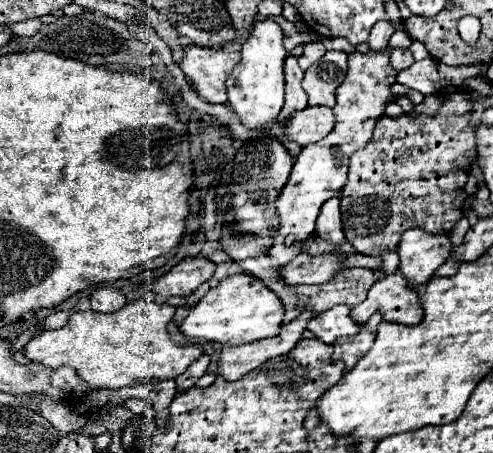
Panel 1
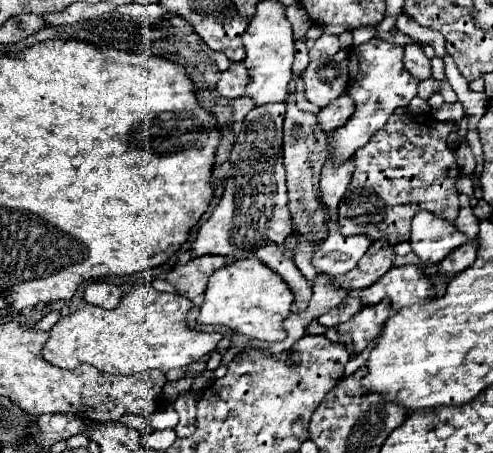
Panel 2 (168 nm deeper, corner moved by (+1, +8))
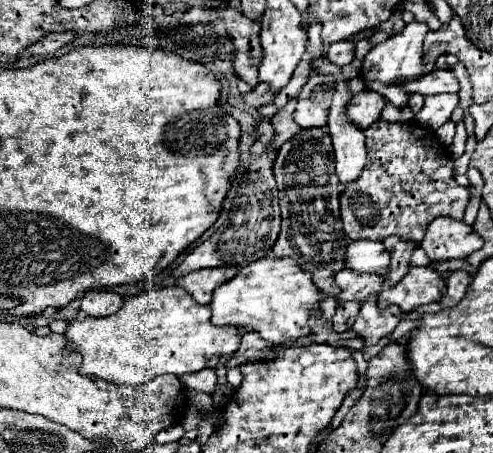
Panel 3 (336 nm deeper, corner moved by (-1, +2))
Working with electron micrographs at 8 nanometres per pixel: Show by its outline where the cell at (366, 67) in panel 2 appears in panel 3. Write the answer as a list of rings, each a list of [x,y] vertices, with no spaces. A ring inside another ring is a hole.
[[[412,20],[410,24],[404,26],[402,32],[398,34],[392,34],[386,42],[374,46],[366,58],[364,58],[364,64],[362,64],[362,78],[368,78],[368,80],[380,80],[380,82],[386,82],[386,84],[392,84],[396,78],[412,78],[412,80],[418,80],[420,78],[420,72],[422,72],[422,42],[424,42],[424,34],[428,32],[430,28],[424,24],[424,22],[418,22],[418,20]]]

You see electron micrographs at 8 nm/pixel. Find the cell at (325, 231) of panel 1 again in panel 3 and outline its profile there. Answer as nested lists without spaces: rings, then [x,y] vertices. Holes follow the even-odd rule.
[[[322,52],[322,56],[318,56],[316,60],[312,60],[312,68],[318,74],[328,74],[334,80],[334,98],[332,98],[332,106],[330,106],[330,116],[328,116],[328,134],[332,138],[332,146],[334,146],[334,154],[336,154],[336,174],[340,178],[342,186],[348,186],[350,182],[354,182],[360,172],[364,170],[364,162],[366,162],[366,146],[364,146],[364,132],[358,130],[358,126],[354,126],[350,122],[350,118],[346,116],[346,108],[348,102],[352,100],[352,90],[348,88],[348,80],[342,76],[340,66],[328,62],[326,52]]]

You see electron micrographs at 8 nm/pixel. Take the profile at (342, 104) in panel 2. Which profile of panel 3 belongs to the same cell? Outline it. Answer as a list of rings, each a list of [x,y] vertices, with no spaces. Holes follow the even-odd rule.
[[[364,90],[352,98],[352,102],[348,106],[348,116],[356,126],[366,130],[372,122],[376,122],[380,118],[384,106],[386,106],[386,100],[382,94]]]

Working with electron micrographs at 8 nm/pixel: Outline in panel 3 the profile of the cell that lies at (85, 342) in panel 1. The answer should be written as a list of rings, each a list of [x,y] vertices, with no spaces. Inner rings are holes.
[[[172,286],[172,288],[162,288],[162,290],[156,290],[156,292],[146,292],[146,294],[128,298],[128,300],[124,302],[124,306],[118,310],[118,314],[112,314],[112,316],[108,316],[108,318],[90,318],[90,316],[88,316],[88,318],[84,318],[82,322],[80,322],[80,320],[74,320],[74,322],[68,324],[66,338],[70,340],[70,346],[74,346],[76,350],[80,350],[82,356],[84,356],[84,362],[82,362],[82,366],[80,366],[80,372],[82,372],[82,374],[86,374],[86,376],[98,376],[98,378],[102,378],[102,380],[106,380],[106,382],[112,382],[112,384],[140,386],[140,384],[146,384],[146,382],[150,382],[152,378],[156,378],[156,376],[160,376],[160,374],[182,376],[182,374],[200,372],[200,370],[206,368],[206,364],[208,364],[208,360],[210,360],[212,356],[224,356],[224,354],[232,354],[232,352],[236,352],[238,346],[240,346],[240,338],[242,338],[240,332],[238,332],[238,328],[236,328],[236,326],[212,326],[210,316],[212,316],[212,312],[210,312],[208,306],[198,304],[198,302],[184,290],[184,288]]]

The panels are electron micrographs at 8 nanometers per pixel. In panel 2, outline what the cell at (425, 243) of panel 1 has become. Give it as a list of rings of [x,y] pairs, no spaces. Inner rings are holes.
[[[418,212],[412,220],[410,246],[424,266],[434,266],[444,260],[454,248],[466,244],[468,238],[454,224],[430,214]]]

